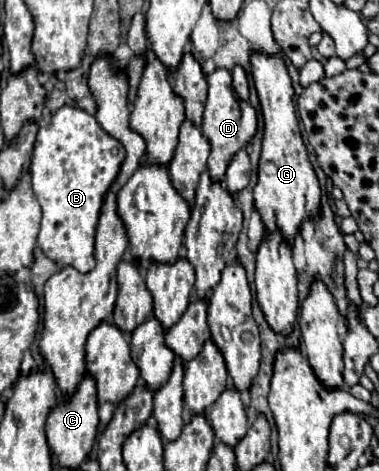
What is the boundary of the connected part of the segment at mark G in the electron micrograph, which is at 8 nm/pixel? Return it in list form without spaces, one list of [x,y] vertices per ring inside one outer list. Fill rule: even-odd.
[[[253,51],[251,75],[255,75],[253,83],[259,95],[263,123],[265,123],[259,173],[257,173],[259,177],[257,177],[257,185],[253,187],[255,207],[259,209],[267,229],[285,229],[285,233],[289,233],[289,241],[293,241],[303,219],[315,217],[319,213],[321,187],[301,137],[301,129],[293,105],[293,85],[283,57]]]

